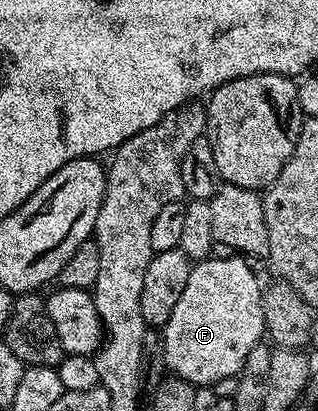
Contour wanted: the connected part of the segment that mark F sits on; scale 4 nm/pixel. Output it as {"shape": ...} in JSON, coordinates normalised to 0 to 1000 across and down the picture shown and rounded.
{"shape":[[[660,623],[629,630],[616,642],[597,645],[594,669],[588,672],[588,691],[575,698],[575,713],[563,718],[563,732],[550,737],[550,759],[538,759],[538,779],[525,779],[513,796],[519,818],[519,888],[553,917],[588,925],[604,939],[623,944],[667,942],[673,929],[701,925],[704,917],[745,917],[764,895],[764,876],[777,876],[789,847],[802,847],[836,820],[833,781],[827,779],[827,686],[808,679],[808,667],[792,645],[774,630],[742,623],[695,623],[708,628],[682,628],[686,623]]]}

